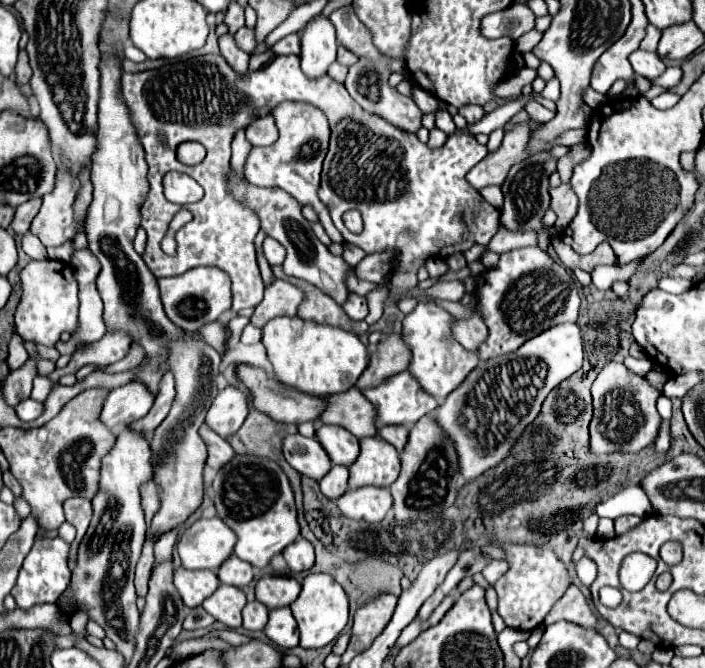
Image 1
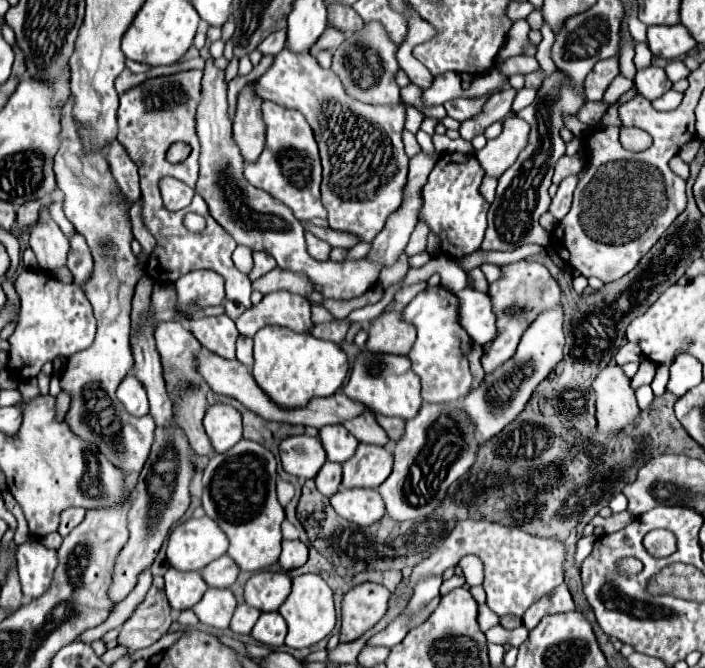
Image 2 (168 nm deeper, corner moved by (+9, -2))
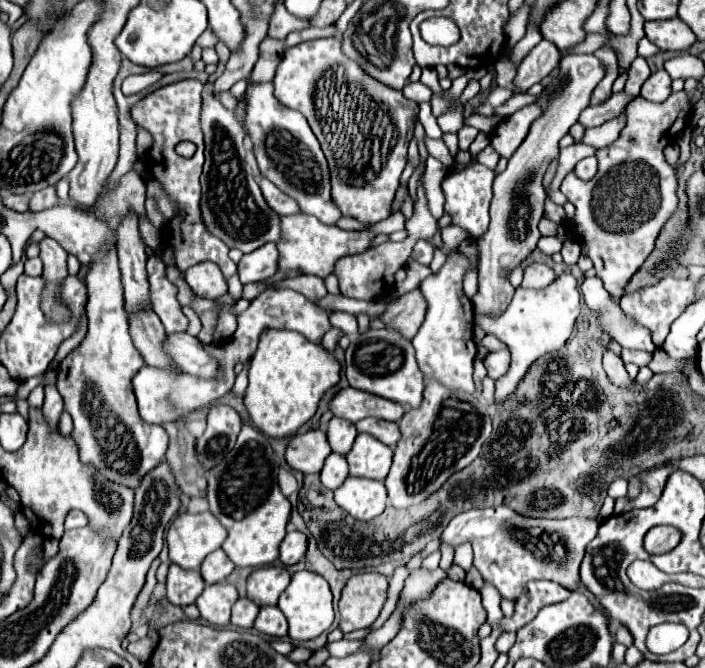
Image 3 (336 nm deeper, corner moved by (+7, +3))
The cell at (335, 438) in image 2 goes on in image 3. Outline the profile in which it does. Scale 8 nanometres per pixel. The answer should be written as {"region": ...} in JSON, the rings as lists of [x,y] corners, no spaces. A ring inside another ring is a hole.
{"region":[[[338,417],[330,419],[330,423],[328,423],[328,443],[330,443],[334,453],[346,455],[352,449],[356,435],[358,435],[358,431],[356,431],[354,423],[350,423],[346,419],[338,419]]]}

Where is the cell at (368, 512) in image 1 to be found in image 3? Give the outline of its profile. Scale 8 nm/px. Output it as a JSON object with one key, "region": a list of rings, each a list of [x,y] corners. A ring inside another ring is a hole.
{"region":[[[346,477],[346,481],[334,491],[336,503],[360,521],[378,517],[386,507],[386,487],[382,481],[364,477]]]}

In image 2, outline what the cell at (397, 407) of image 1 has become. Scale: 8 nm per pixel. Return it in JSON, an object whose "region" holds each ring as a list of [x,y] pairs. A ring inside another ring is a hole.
{"region":[[[362,348],[362,352],[356,358],[356,364],[352,368],[350,380],[344,388],[346,396],[354,402],[364,404],[374,414],[380,416],[398,416],[402,420],[414,418],[422,406],[420,396],[420,382],[418,376],[410,368],[408,356],[392,356],[392,354],[372,354]]]}

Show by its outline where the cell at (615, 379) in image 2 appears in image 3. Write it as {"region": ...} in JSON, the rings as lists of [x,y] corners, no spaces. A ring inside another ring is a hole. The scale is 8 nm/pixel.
{"region":[[[610,349],[604,351],[604,357],[602,357],[602,365],[604,365],[604,371],[608,373],[610,381],[620,385],[620,387],[628,387],[632,383],[632,379],[628,377],[626,369],[624,369],[624,363],[620,359],[620,355],[612,353]]]}

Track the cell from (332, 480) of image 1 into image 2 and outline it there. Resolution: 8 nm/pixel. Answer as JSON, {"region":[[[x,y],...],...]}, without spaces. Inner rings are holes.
{"region":[[[326,462],[320,472],[316,474],[316,488],[324,496],[334,496],[342,484],[342,466],[336,462]]]}

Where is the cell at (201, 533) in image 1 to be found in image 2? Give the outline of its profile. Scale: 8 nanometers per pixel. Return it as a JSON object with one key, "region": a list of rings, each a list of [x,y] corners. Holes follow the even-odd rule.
{"region":[[[190,518],[168,538],[168,562],[176,570],[204,570],[228,550],[228,538],[210,518]]]}

